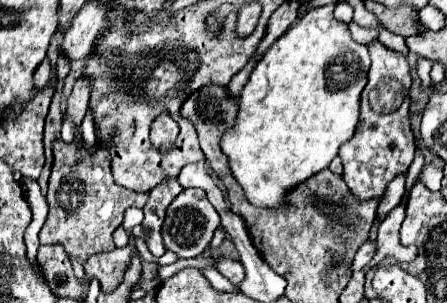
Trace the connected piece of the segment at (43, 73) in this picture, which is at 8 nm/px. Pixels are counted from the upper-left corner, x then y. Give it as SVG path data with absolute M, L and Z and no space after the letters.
M47 57L44 58L43 64L35 70L34 84L36 88L45 88L46 84L49 82L51 75L51 65Z

